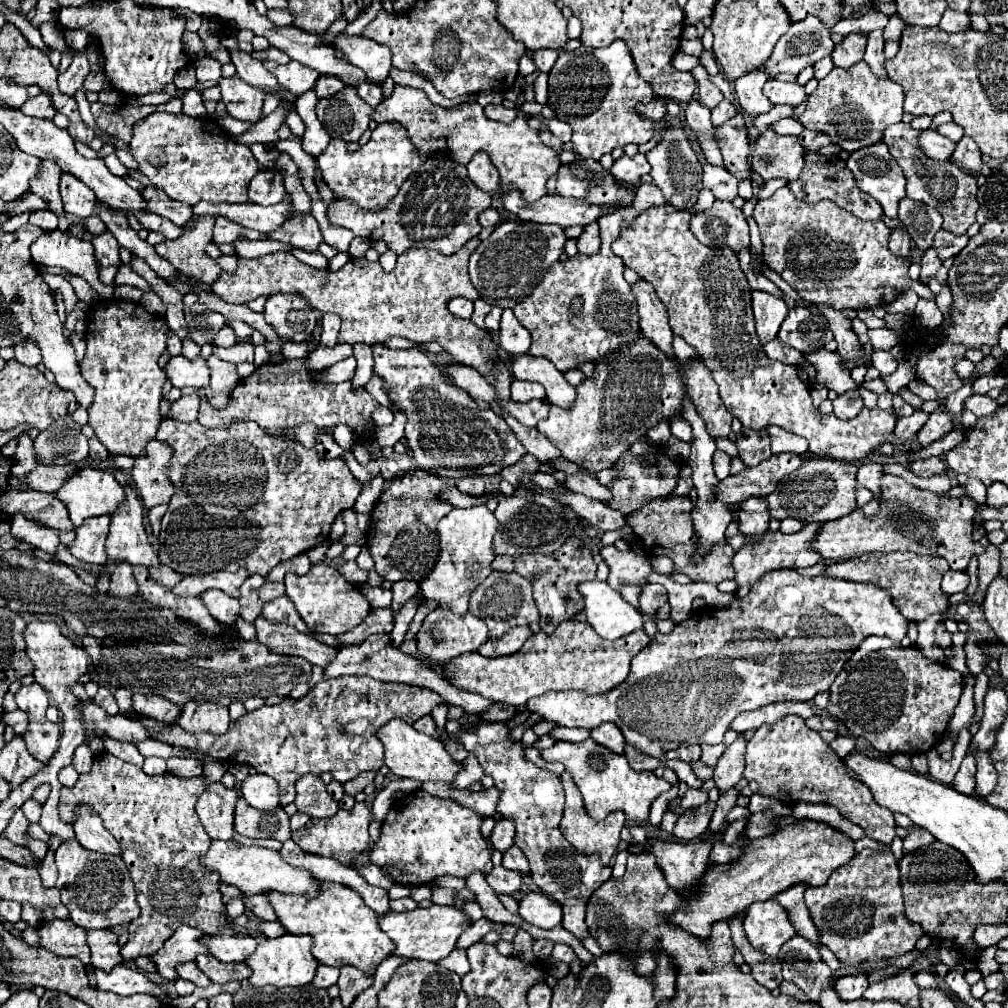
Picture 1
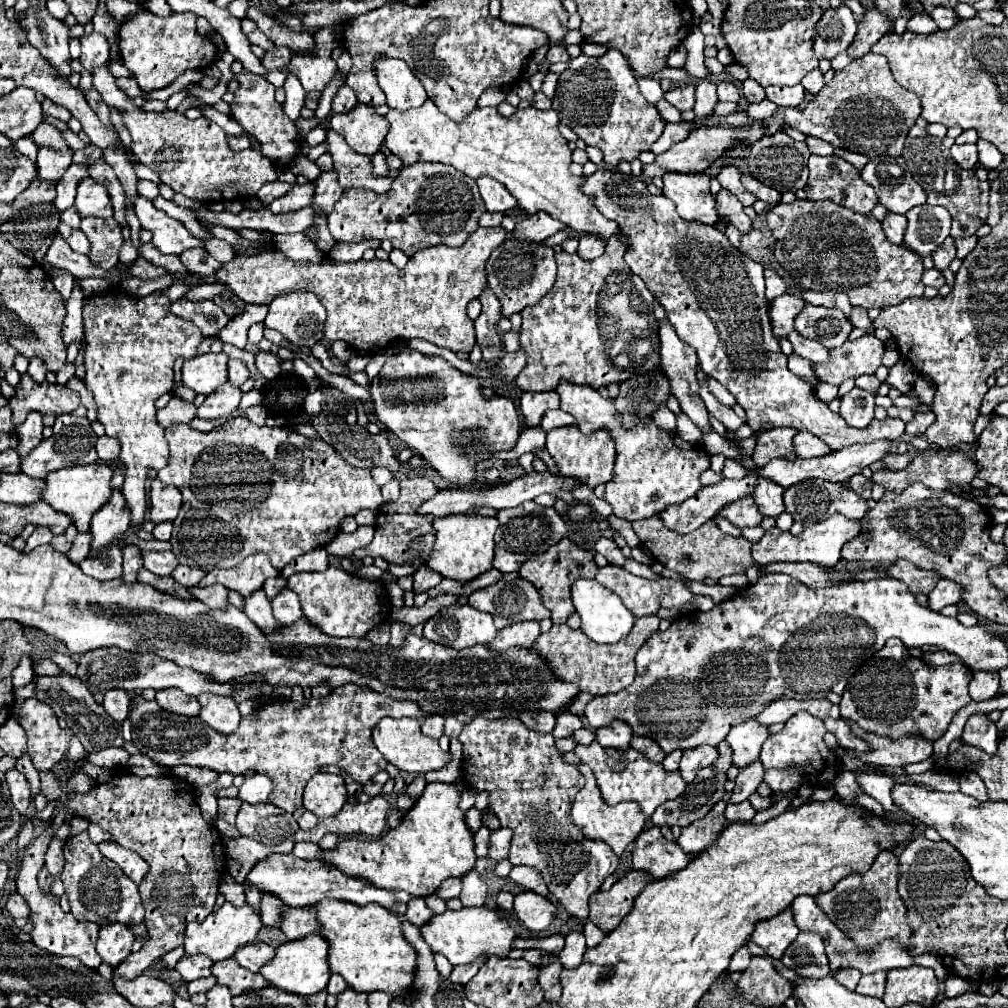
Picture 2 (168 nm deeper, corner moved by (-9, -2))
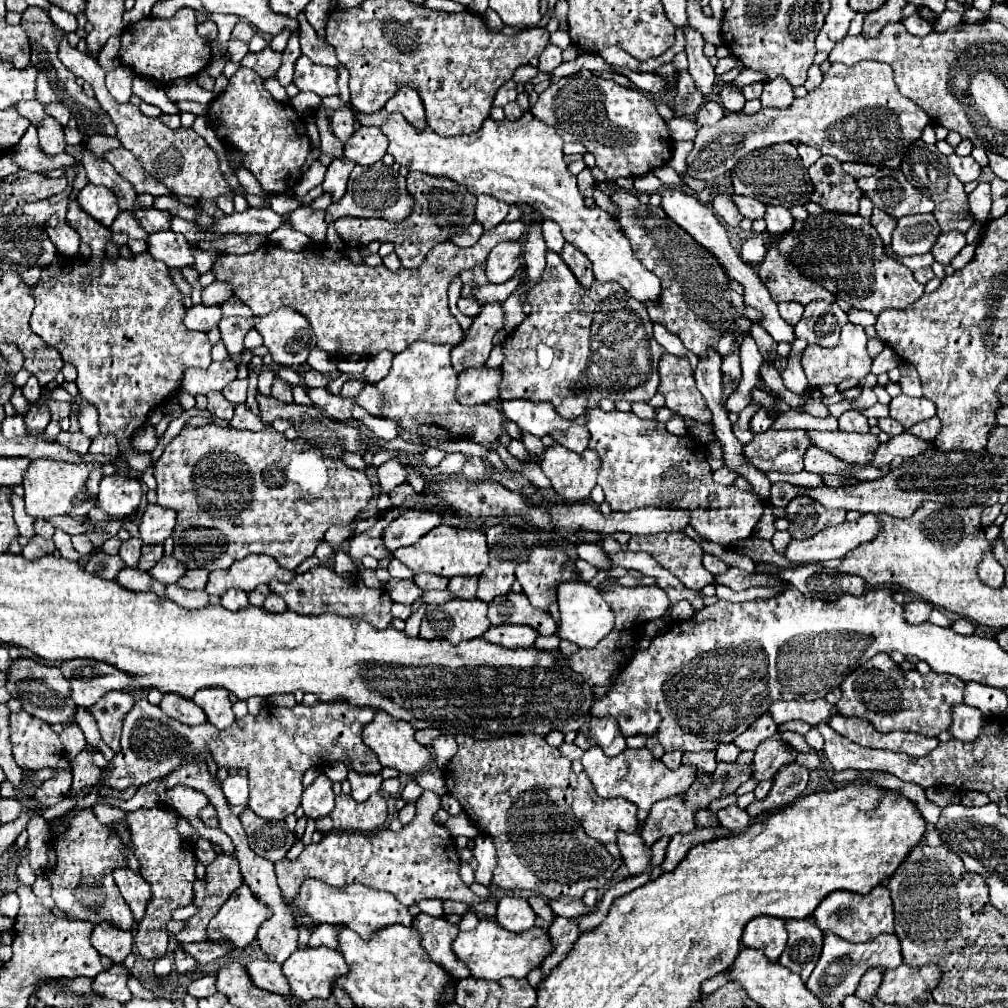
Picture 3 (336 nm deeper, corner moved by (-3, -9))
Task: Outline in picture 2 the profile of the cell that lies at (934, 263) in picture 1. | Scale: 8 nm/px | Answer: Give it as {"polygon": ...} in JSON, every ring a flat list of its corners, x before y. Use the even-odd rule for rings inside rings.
{"polygon":[[950,236,950,238,946,238,946,242,942,242,942,246,938,246,938,250,932,254,934,268,936,268,936,270,946,270,954,258,956,258,956,248,954,248,954,238]]}

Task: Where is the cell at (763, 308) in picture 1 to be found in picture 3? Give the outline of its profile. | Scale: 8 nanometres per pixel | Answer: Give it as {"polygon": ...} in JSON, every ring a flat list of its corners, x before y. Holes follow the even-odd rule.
{"polygon":[[778,303,778,311,788,325,796,325,804,313,804,307,800,307,800,303]]}

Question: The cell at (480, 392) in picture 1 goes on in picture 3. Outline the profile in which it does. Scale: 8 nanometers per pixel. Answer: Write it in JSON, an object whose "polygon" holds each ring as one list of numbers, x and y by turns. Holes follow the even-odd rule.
{"polygon":[[574,425,574,427,570,427,570,429,564,431,564,433,554,433,552,437,556,439,558,445,562,445,562,447,566,447,566,449,572,449,574,453,582,453,582,451,588,447,590,431,588,431,586,427]]}

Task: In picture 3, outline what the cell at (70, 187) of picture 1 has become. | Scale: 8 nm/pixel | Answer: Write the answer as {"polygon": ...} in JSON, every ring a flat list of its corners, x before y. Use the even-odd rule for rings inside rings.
{"polygon":[[88,183,80,193,78,193,80,207,90,213,96,221,100,221,104,227,110,227,112,221,118,217,118,199,108,187,98,187]]}

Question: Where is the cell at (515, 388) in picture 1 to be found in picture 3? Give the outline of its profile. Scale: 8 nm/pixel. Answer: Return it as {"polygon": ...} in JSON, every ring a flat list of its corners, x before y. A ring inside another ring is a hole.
{"polygon":[[502,401,502,413,520,429,530,431,536,437,544,437,554,431,566,431,570,425,586,425,584,417,578,421,564,421,562,417,556,417,552,405,532,401]]}

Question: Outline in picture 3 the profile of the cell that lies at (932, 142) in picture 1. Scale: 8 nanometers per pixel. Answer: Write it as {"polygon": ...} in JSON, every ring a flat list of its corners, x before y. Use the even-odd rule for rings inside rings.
{"polygon":[[948,155,948,165,952,167,954,175,962,181,962,183,970,183,976,181,982,173,982,167,968,155,968,157,958,157,958,155]]}

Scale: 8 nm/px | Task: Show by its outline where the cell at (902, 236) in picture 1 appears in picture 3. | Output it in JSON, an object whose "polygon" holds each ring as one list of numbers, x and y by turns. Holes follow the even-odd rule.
{"polygon":[[874,207,874,213,872,213,872,217,870,217,870,223,872,223,872,227,880,233,886,251,890,251,890,237,892,237,892,229,896,227,896,219,890,217,888,213,884,213,882,209]]}

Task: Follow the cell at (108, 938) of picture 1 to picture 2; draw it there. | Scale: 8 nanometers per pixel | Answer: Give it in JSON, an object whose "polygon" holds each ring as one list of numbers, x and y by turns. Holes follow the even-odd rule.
{"polygon":[[120,924,102,926,96,942,96,950,104,964,116,968,122,962,122,958,128,958,128,954,132,952,132,942,134,942,134,934,130,932,130,928]]}

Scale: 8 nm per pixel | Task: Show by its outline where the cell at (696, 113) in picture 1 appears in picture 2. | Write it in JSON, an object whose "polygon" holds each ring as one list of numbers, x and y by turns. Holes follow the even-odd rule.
{"polygon":[[700,80,696,84,696,104,694,104,694,114,698,122,704,122,714,114,716,102,718,102,716,84,712,80]]}

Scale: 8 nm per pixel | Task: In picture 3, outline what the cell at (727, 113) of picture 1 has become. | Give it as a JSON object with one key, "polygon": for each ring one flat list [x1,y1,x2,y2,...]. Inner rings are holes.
{"polygon":[[706,101,706,103,702,103,702,107,698,109,694,121,696,121,698,125,714,125,714,123,718,123,722,117,724,117,722,105,716,103,716,101]]}

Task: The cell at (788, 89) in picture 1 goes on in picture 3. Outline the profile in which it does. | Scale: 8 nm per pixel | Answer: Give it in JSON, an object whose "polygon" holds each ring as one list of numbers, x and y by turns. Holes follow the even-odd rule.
{"polygon":[[776,77,772,81,764,83,764,91,762,91,762,105,764,107,788,107,794,99,792,93,792,85,788,81,784,81,784,77]]}

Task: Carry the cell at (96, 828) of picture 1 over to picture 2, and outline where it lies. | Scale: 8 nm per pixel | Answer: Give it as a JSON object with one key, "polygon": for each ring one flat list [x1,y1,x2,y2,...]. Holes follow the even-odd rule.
{"polygon":[[100,842,98,848,102,850,102,854,106,858,116,862,136,884,142,882,142,878,146,876,148,866,146,866,146,862,138,854,134,854,128,848,122,848,118,842]]}

